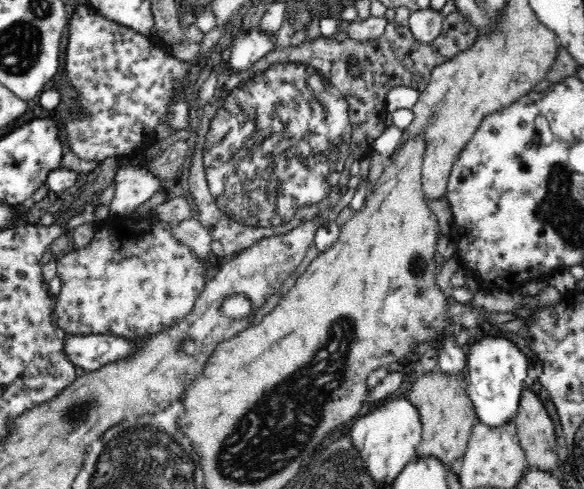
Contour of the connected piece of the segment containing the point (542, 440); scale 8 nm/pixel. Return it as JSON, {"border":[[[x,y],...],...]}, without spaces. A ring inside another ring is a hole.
{"border":[[[524,386],[515,415],[512,421],[529,466],[554,472],[559,462],[552,418],[530,387]]]}

